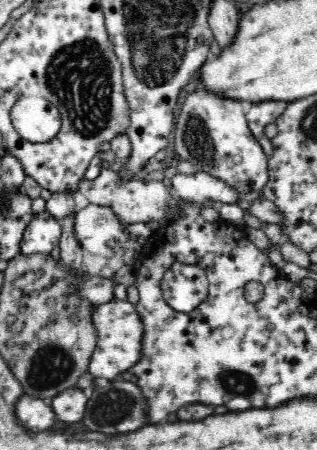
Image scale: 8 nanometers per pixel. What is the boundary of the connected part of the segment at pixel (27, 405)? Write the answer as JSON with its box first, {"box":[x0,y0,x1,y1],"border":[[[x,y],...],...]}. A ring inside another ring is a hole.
{"box":[16,394,55,431],"border":[[[23,394],[16,403],[16,417],[20,424],[33,431],[47,431],[55,425],[55,413],[46,401]]]}

